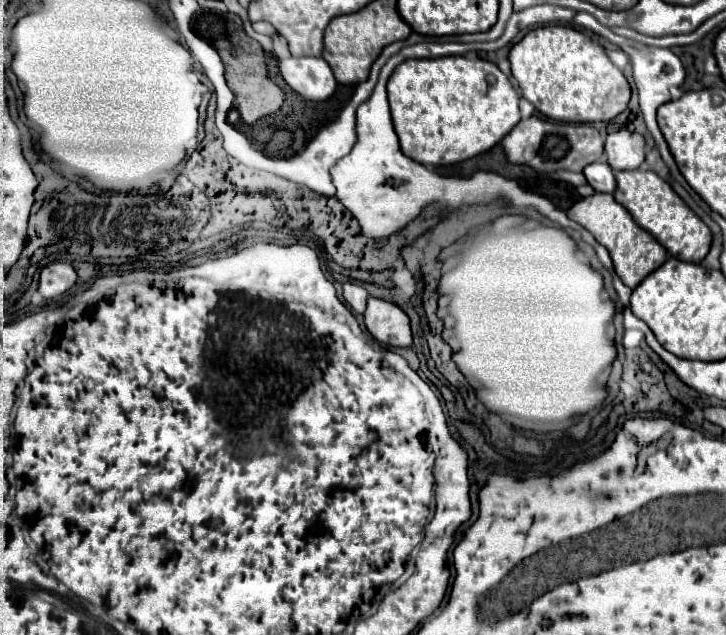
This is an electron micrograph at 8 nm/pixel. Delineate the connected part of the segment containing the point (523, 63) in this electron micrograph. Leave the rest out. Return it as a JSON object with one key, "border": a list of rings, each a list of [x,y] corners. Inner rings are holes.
{"border":[[[549,25],[529,31],[509,53],[513,79],[523,97],[549,119],[565,123],[595,123],[609,121],[625,111],[631,87],[621,69],[607,57],[605,49],[585,33]]]}

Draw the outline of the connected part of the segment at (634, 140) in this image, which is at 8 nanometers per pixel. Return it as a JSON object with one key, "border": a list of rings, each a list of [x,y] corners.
{"border":[[[627,129],[615,131],[605,139],[607,163],[615,171],[623,169],[639,169],[645,161],[645,139],[639,133],[631,133]]]}

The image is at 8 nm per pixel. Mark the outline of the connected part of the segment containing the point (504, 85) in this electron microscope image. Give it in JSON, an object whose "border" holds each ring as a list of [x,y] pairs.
{"border":[[[477,56],[407,59],[389,77],[387,93],[401,151],[423,165],[453,165],[481,155],[501,143],[501,139],[521,121],[519,93],[513,89],[509,77],[501,73],[495,63]]]}

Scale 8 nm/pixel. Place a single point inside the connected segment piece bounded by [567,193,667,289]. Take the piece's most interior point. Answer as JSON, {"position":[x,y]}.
{"position":[635,253]}

